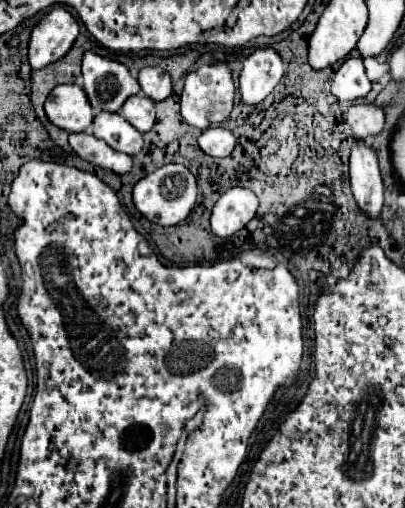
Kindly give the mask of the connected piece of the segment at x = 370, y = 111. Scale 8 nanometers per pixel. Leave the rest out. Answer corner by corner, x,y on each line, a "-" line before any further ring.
350,106
344,114
346,124
352,128
352,138
368,142
384,128
384,112
378,106

